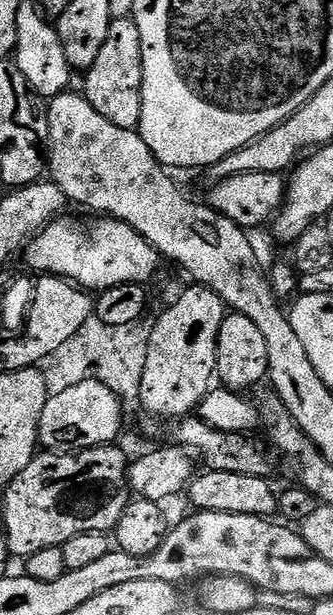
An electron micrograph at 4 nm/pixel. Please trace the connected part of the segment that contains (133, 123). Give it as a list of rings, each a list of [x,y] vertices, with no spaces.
[[[114,17],[107,31],[107,40],[99,50],[95,63],[84,74],[83,95],[103,115],[111,119],[115,127],[137,129],[143,115],[143,43],[139,39],[139,27],[132,17]]]

